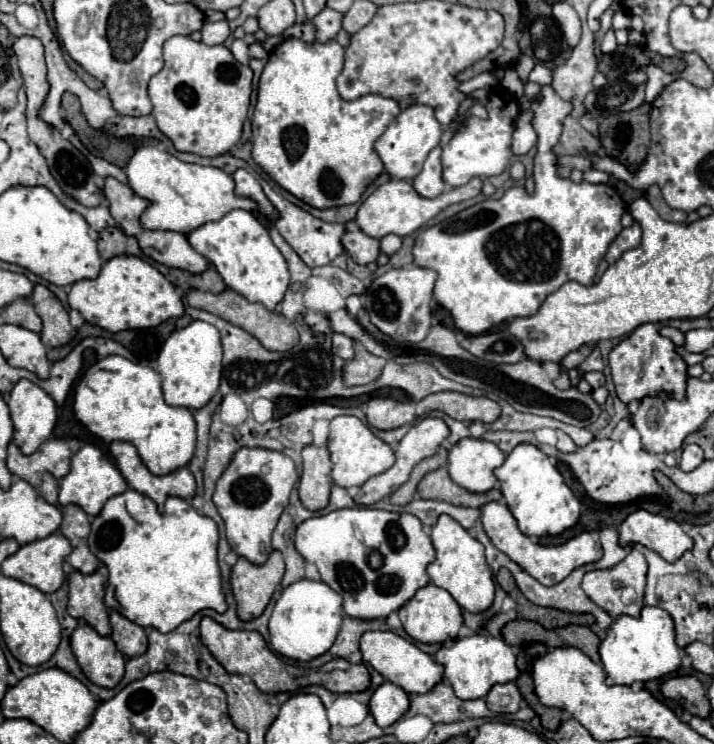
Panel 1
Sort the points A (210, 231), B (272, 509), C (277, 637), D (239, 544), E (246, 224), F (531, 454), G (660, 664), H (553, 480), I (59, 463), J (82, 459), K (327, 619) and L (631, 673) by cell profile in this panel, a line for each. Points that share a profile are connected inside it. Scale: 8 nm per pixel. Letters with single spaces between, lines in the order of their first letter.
A E
B D
C K
F H
G L
I
J

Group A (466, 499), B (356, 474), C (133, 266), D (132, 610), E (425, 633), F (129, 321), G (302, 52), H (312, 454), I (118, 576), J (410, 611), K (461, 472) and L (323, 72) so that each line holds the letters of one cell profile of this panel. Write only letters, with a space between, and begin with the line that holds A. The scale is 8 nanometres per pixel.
A
B
C F
D I
E J
G L
H
K

